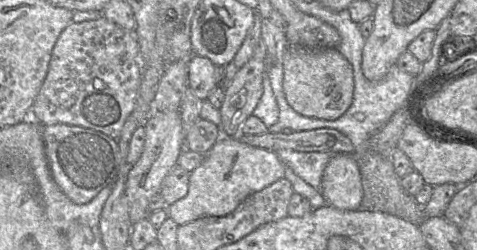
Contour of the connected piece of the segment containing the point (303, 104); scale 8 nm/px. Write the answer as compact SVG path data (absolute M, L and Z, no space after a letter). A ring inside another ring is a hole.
M288 45L283 64L285 97L297 113L317 119L336 120L351 106L354 93L353 68L338 49Z

